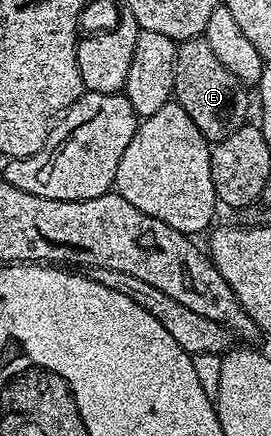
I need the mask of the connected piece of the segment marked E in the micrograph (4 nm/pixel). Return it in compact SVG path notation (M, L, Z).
M205 38L187 39L178 46L175 57L175 81L173 82L175 101L187 112L191 121L195 121L199 133L203 133L203 137L208 139L210 144L231 137L235 129L246 126L248 119L245 118L249 115L249 99L245 96L245 91L246 88L225 68L223 61L219 61L219 57L211 53L211 45L207 45Z

